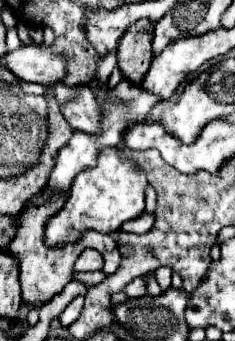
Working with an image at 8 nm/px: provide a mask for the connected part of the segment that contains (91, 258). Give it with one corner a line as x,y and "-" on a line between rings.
84,249
78,261
74,263
74,271
100,271
102,269
102,257
94,249

